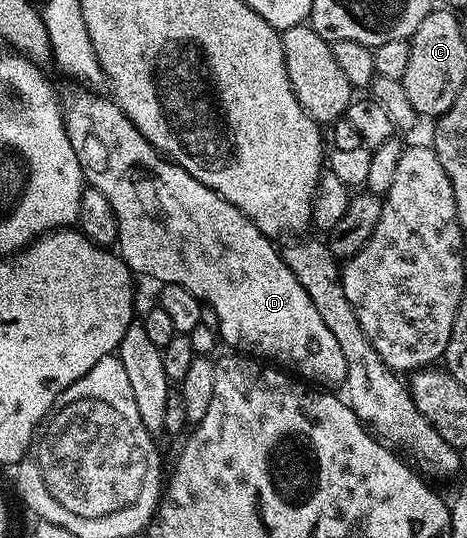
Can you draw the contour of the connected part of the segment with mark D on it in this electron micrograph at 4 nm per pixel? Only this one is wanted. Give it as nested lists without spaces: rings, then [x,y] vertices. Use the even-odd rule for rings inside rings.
[[[70,83],[66,90],[61,90],[62,122],[68,131],[72,151],[76,151],[76,159],[80,159],[85,184],[89,188],[100,191],[100,195],[104,195],[104,199],[108,199],[108,203],[112,203],[112,211],[116,211],[116,223],[118,224],[116,249],[126,266],[135,274],[141,275],[143,273],[146,277],[155,277],[158,283],[162,285],[179,285],[188,291],[192,291],[192,295],[196,295],[199,301],[208,306],[209,312],[210,309],[214,312],[215,319],[213,318],[213,320],[216,322],[216,332],[223,346],[231,345],[234,348],[231,350],[237,351],[239,354],[253,355],[255,358],[265,359],[278,367],[289,367],[295,374],[301,375],[307,382],[313,383],[315,386],[341,386],[346,379],[346,360],[340,351],[340,343],[336,343],[332,331],[328,331],[324,319],[320,319],[320,311],[316,311],[316,303],[312,303],[312,299],[308,299],[308,291],[304,291],[304,287],[300,287],[296,275],[282,260],[281,252],[270,246],[273,245],[271,238],[265,237],[253,225],[250,218],[245,217],[235,205],[225,201],[216,191],[204,187],[204,183],[200,183],[200,179],[192,179],[192,175],[188,175],[188,171],[184,171],[184,167],[180,167],[159,153],[157,149],[154,149],[152,143],[148,143],[148,139],[144,139],[144,135],[140,135],[140,131],[132,123],[132,119],[128,119],[128,115],[118,106],[117,101],[109,96],[106,96],[107,98],[101,97],[100,94],[93,93],[90,89],[93,88],[82,83]]]

